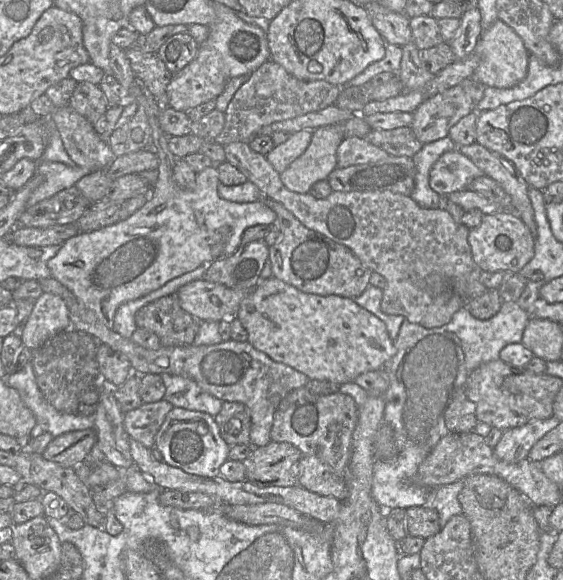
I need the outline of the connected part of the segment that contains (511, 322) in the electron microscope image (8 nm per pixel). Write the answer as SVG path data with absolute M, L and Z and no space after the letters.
M517 302L503 303L500 310L487 320L473 317L466 307L458 310L447 324L425 328L405 319L399 334L394 340L396 355L385 364L389 376L389 388L385 393L384 421L393 428L398 447L398 456L393 461L375 459L373 467L372 496L384 509L408 509L411 507L428 506L439 514L441 527L455 515L462 514L458 495L463 488L463 481L443 485L437 489L428 489L414 483L419 466L431 453L437 443L450 432L444 421L444 413L453 400L455 393L463 386L470 373L483 363L498 360L500 351L508 344L520 343L524 329L528 323L527 312Z

